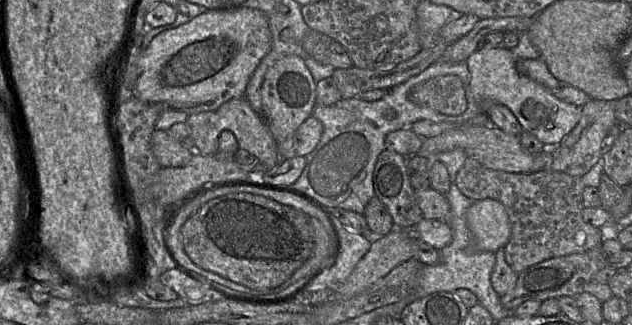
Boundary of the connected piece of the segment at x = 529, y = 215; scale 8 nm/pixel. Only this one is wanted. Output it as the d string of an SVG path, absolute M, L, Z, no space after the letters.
M466 157L462 168L456 175L455 184L458 190L473 202L493 199L504 205L511 226L511 236L504 247L504 255L507 264L517 274L551 258L584 253L601 247L600 228L587 224L582 219L581 212L584 209L582 191L586 186L581 177L573 177L549 168L534 173L508 173L486 168L477 160Z

